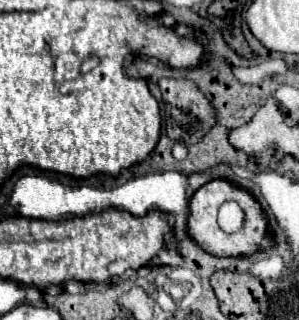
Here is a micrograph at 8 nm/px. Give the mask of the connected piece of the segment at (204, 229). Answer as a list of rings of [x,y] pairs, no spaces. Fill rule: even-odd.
[[[212,178],[210,182],[206,182],[204,186],[200,186],[194,196],[190,198],[188,204],[188,218],[186,218],[186,230],[188,236],[192,240],[198,242],[198,246],[214,256],[242,256],[242,258],[250,258],[252,254],[260,252],[260,250],[268,250],[274,246],[274,236],[270,234],[268,228],[268,218],[266,214],[262,214],[262,206],[260,202],[254,198],[254,194],[242,186],[232,184],[226,178]],[[226,200],[236,200],[238,204],[246,204],[246,226],[236,232],[236,234],[224,234],[216,222],[216,214],[220,204],[224,204]]]

